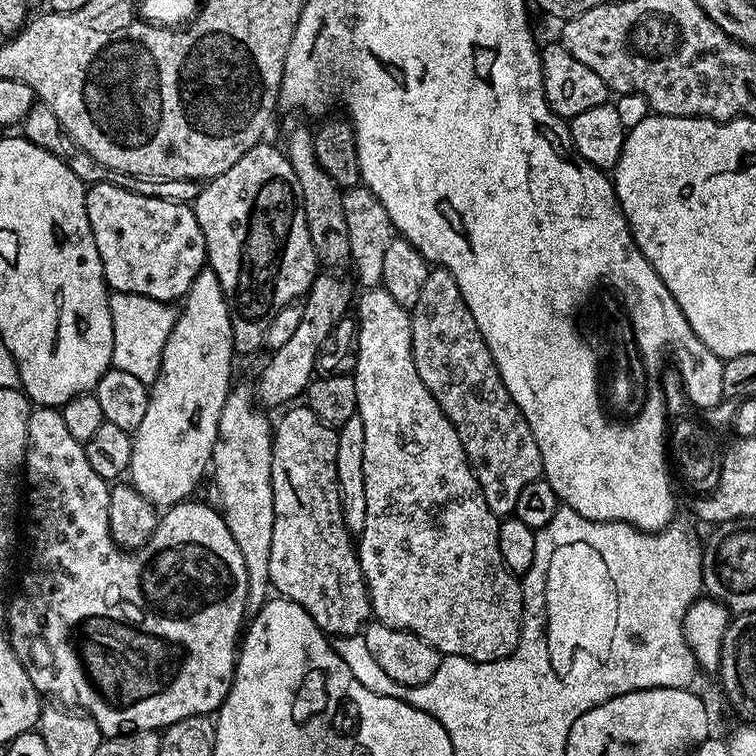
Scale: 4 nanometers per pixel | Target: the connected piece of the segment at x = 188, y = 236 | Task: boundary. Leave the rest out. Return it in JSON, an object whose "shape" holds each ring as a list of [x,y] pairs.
{"shape":[[[113,184],[91,185],[84,193],[84,201],[87,224],[94,234],[94,246],[98,246],[98,258],[102,258],[104,281],[112,292],[138,294],[165,302],[176,302],[188,295],[194,278],[205,271],[208,251],[196,213],[187,203],[134,194]]]}

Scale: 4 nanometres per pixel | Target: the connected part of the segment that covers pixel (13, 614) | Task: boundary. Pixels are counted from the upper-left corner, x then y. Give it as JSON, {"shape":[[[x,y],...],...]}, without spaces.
{"shape":[[[36,406],[28,413],[28,444],[24,447],[24,463],[22,465],[23,479],[28,479],[28,568],[32,573],[25,578],[20,584],[20,589],[16,592],[16,597],[12,600],[12,605],[8,608],[6,619],[8,621],[8,640],[12,644],[14,654],[22,662],[22,666],[26,670],[26,674],[30,678],[30,682],[34,682],[34,686],[40,692],[41,697],[50,699],[57,705],[63,706],[69,710],[79,710],[83,715],[89,716],[98,726],[101,737],[111,738],[114,736],[128,736],[131,732],[154,732],[169,728],[174,722],[182,722],[182,718],[190,718],[191,716],[207,716],[215,713],[220,705],[224,703],[224,699],[228,697],[228,692],[232,688],[232,682],[236,678],[236,662],[238,659],[238,649],[242,643],[242,629],[246,624],[246,594],[248,593],[248,583],[246,582],[246,562],[242,562],[242,553],[238,551],[238,542],[234,542],[234,534],[230,534],[230,530],[226,526],[223,515],[215,507],[212,508],[208,504],[188,504],[192,502],[181,502],[173,504],[161,515],[158,526],[154,530],[154,534],[150,538],[150,542],[146,542],[146,546],[125,550],[120,548],[110,534],[110,522],[108,521],[108,490],[109,481],[98,478],[97,472],[90,467],[90,462],[86,459],[86,450],[83,444],[70,435],[70,430],[66,430],[66,422],[62,422],[62,414],[56,408],[46,408]]]}

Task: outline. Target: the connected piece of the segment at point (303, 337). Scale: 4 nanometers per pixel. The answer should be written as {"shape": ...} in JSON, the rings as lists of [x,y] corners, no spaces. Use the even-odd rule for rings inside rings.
{"shape":[[[320,274],[308,288],[307,296],[302,300],[302,319],[294,334],[287,340],[286,346],[275,349],[268,360],[268,365],[260,372],[260,381],[255,381],[254,395],[261,405],[293,403],[295,396],[303,397],[317,371],[316,359],[320,353],[322,342],[334,330],[334,326],[353,307],[354,292],[340,274]],[[328,275],[328,276],[324,276]],[[350,307],[350,308],[348,308]],[[292,400],[292,401],[291,401]]]}

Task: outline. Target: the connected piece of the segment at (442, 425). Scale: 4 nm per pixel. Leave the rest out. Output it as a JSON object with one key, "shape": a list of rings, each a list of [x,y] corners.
{"shape":[[[383,286],[361,291],[358,307],[354,315],[358,324],[358,354],[356,371],[351,373],[356,387],[356,415],[362,418],[362,427],[366,434],[366,454],[362,457],[362,470],[366,470],[366,526],[358,534],[358,555],[364,583],[368,586],[368,597],[372,603],[372,616],[379,623],[418,634],[430,646],[434,646],[444,656],[461,656],[485,664],[501,660],[510,655],[518,646],[520,631],[524,621],[524,590],[521,581],[502,562],[502,550],[498,550],[498,526],[500,520],[492,513],[480,484],[468,465],[462,442],[442,406],[426,390],[426,382],[418,378],[418,366],[414,366],[412,353],[412,318],[409,309],[398,306]]]}

